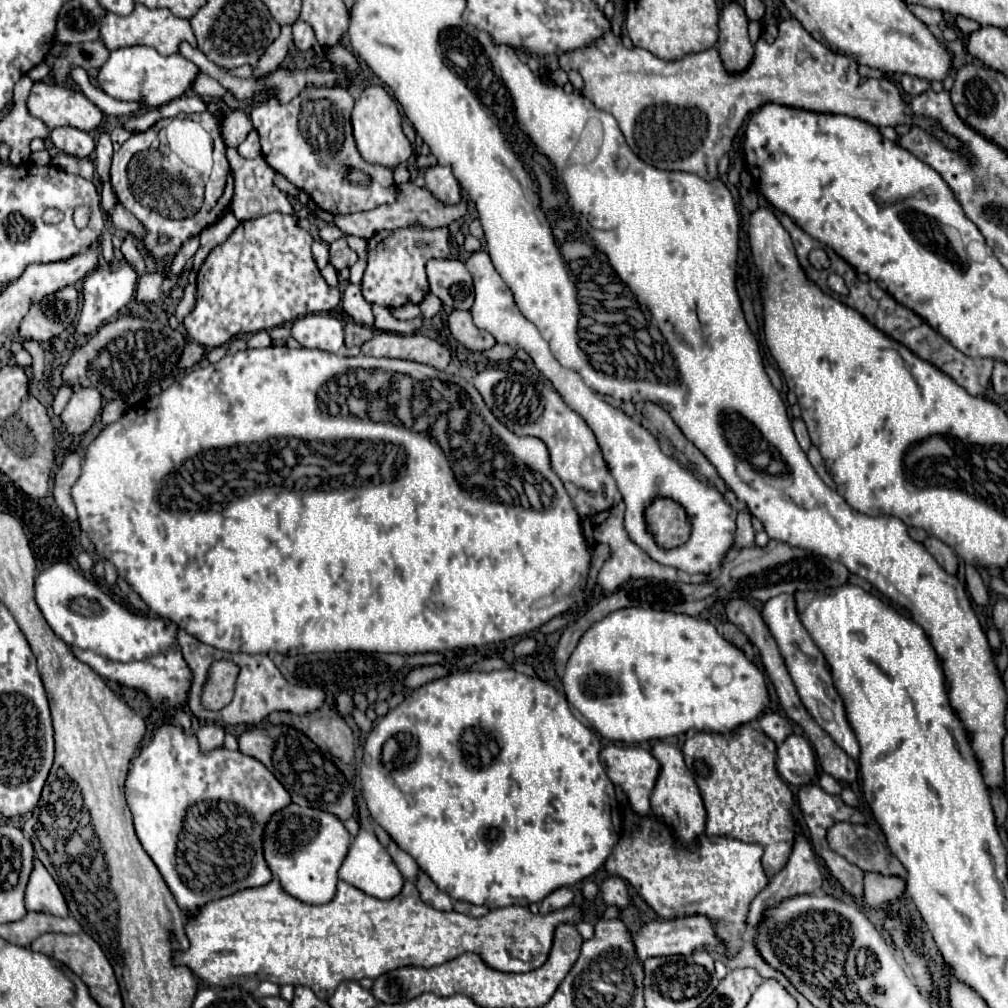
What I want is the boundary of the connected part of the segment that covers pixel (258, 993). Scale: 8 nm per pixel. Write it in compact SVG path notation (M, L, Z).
M261 981L257 989L251 991L253 997L273 997L273 995L279 995L279 985L271 985L271 981Z

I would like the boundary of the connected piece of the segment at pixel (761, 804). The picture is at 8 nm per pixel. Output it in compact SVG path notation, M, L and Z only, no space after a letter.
M753 723L731 733L695 733L683 745L685 763L699 785L707 821L705 835L725 835L763 847L763 869L773 877L783 869L795 841L791 807L793 793L775 769L775 743Z

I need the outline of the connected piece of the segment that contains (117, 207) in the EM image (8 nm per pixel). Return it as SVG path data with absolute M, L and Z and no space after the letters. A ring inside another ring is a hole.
M115 203L113 205L113 211L111 211L111 223L121 229L121 231L131 231L135 233L135 237L143 237L143 229L139 229L139 221L135 221L135 217L131 213L127 213L127 209L121 205L121 203Z

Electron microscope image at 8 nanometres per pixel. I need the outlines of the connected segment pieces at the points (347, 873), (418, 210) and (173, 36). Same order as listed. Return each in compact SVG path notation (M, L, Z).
M361 829L353 839L351 849L339 869L339 879L377 899L391 899L399 893L399 889L403 889L403 875L399 873L399 869L395 869L395 863L391 861L383 845L379 845L377 837L365 829Z
M405 183L405 185L399 185L399 201L395 201L395 205L381 205L377 209L351 213L351 215L335 215L333 225L337 225L343 231L343 235L355 235L355 237L361 237L361 239L371 239L371 235L375 235L377 231L399 229L399 227L407 227L407 225L413 225L413 223L419 223L419 225L431 227L431 229L451 225L453 221L463 217L465 211L467 211L465 203L443 205L441 201L435 201L435 197L431 197L431 193L425 187Z
M135 5L133 13L127 17L119 17L113 13L105 13L101 19L101 29L99 29L99 39L101 43L113 51L119 47L133 47L133 45L145 45L157 49L161 55L173 55L179 53L179 41L191 41L195 45L195 35L187 19L175 17L169 9L147 9L145 5Z

